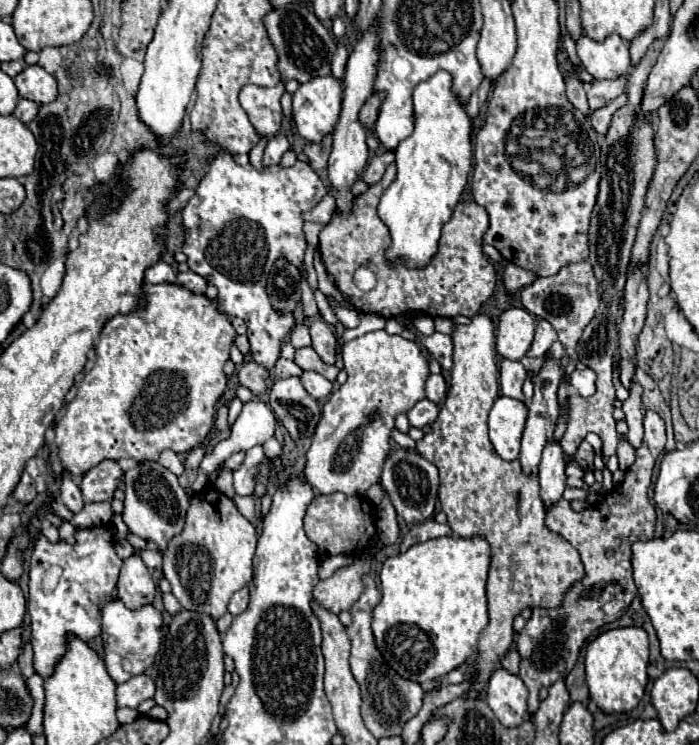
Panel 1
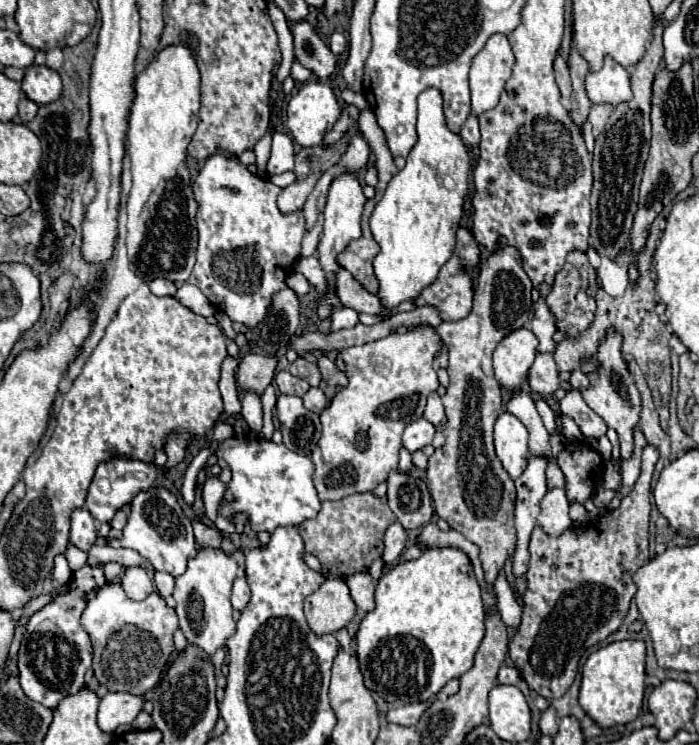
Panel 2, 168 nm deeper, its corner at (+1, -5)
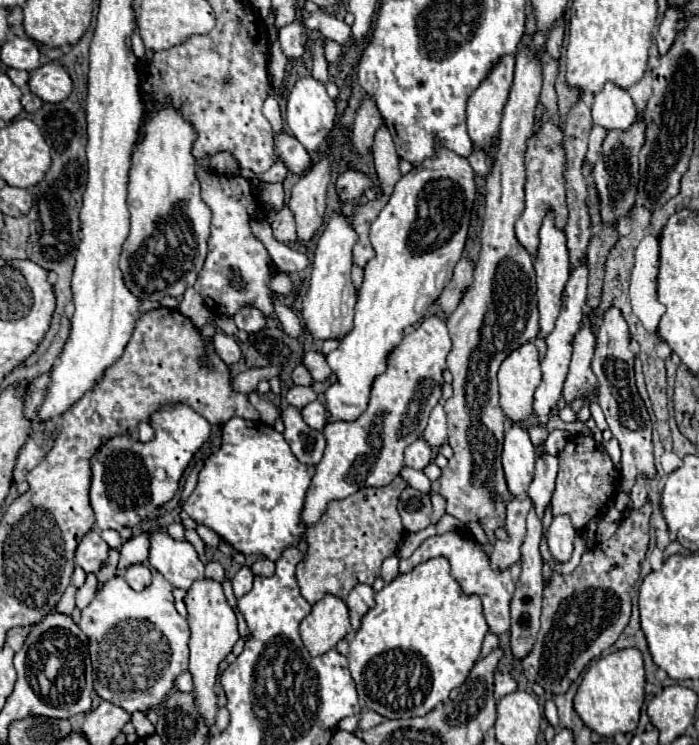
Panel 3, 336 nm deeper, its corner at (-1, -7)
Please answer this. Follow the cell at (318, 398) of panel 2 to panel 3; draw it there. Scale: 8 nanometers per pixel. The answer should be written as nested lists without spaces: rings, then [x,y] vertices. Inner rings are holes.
[[[314,400],[306,408],[302,408],[302,416],[304,416],[306,424],[314,430],[322,430],[322,426],[326,424],[326,408],[318,400]]]

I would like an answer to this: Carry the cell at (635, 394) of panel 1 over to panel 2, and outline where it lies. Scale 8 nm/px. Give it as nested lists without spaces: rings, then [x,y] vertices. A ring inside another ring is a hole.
[[[636,428],[636,446],[634,446],[634,456],[630,460],[624,460],[620,466],[620,474],[622,474],[622,488],[618,490],[618,498],[624,498],[626,494],[630,494],[632,486],[636,484],[638,476],[640,476],[640,460],[642,460],[642,450],[646,446],[646,440],[642,436],[642,432]]]

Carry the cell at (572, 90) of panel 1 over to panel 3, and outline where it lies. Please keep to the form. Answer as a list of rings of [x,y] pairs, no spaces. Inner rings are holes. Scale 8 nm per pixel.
[[[558,20],[558,24],[554,26],[554,30],[550,32],[548,42],[546,42],[546,52],[548,52],[548,56],[554,58],[554,60],[558,60],[558,56],[560,56],[562,38],[564,38],[564,20]]]

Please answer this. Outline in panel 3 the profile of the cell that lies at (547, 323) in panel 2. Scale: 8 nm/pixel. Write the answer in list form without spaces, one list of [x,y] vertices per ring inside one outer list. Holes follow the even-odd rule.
[[[552,212],[544,218],[544,224],[540,228],[540,248],[538,256],[534,258],[534,270],[536,270],[536,284],[538,284],[538,310],[540,310],[540,334],[538,338],[546,338],[554,330],[554,322],[560,312],[560,300],[562,290],[566,286],[566,280],[570,278],[568,272],[568,248],[566,248],[566,236],[560,232],[552,222]]]

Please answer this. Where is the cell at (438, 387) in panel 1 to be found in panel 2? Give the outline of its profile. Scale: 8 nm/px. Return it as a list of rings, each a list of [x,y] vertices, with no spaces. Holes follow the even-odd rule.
[[[436,392],[428,396],[428,404],[426,404],[426,410],[424,410],[424,418],[428,422],[432,422],[436,428],[442,426],[442,422],[444,422],[444,406],[442,406],[442,400],[440,400],[440,396]]]

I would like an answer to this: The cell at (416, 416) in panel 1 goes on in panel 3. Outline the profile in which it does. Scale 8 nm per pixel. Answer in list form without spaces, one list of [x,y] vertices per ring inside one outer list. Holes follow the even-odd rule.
[[[424,438],[412,442],[404,452],[404,464],[416,470],[422,470],[432,460],[432,448],[426,444]]]

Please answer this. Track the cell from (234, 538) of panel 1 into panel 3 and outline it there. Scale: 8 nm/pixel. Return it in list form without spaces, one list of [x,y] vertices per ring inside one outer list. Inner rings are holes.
[[[196,580],[184,598],[188,608],[188,626],[190,626],[190,672],[194,676],[194,694],[198,698],[198,710],[202,712],[208,726],[214,724],[216,716],[216,696],[214,696],[214,682],[218,676],[218,666],[232,652],[232,646],[238,642],[238,626],[232,608],[226,602],[222,584],[216,580]]]

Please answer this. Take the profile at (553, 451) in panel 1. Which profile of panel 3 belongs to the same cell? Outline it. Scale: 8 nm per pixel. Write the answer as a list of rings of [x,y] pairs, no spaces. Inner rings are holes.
[[[560,514],[552,518],[552,524],[546,532],[546,540],[548,540],[548,548],[554,556],[554,560],[558,562],[568,562],[572,556],[572,544],[574,544],[574,536],[576,530],[568,518],[568,514]]]

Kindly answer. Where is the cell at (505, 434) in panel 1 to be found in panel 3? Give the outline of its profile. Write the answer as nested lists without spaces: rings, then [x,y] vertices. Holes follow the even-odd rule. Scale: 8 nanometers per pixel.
[[[512,424],[504,434],[502,464],[510,492],[514,496],[526,494],[534,474],[534,446],[520,424]]]

